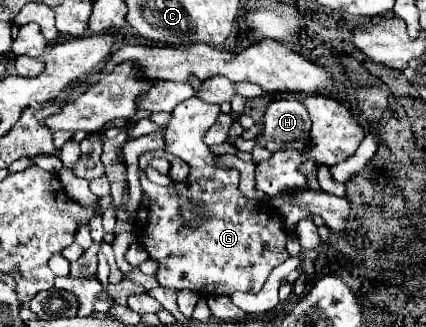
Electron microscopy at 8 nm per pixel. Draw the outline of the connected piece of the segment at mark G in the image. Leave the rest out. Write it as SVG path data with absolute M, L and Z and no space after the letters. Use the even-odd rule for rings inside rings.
M190 97L188 101L180 103L172 111L172 119L166 127L166 153L180 157L188 163L190 173L184 181L174 183L172 189L162 189L154 185L144 171L140 169L140 185L144 191L144 197L140 201L134 227L136 227L136 239L144 245L150 259L158 263L156 281L160 287L170 289L190 289L200 295L232 295L234 291L242 293L258 293L262 285L266 283L270 271L284 263L290 255L286 251L286 231L284 221L274 211L274 217L262 209L254 209L252 203L238 191L238 169L218 169L212 161L212 151L204 145L202 137L212 127L216 117L220 115L220 105L204 103L198 97ZM200 209L208 213L204 221L200 221Z

